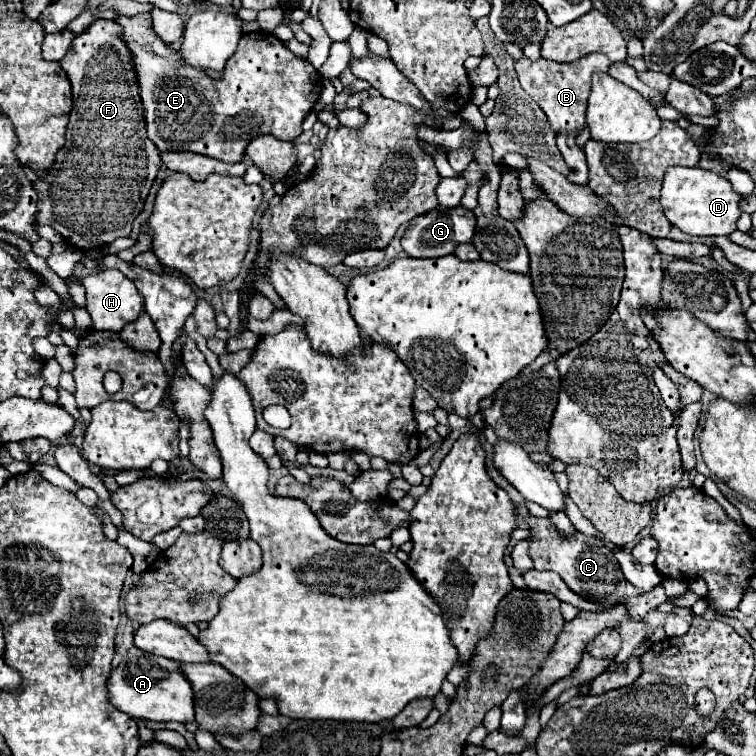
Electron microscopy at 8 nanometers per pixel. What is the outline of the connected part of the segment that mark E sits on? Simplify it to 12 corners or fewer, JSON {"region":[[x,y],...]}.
{"region":[[149,13],[115,17],[159,151],[241,161],[295,141],[323,77],[273,33],[223,79],[189,71]]}

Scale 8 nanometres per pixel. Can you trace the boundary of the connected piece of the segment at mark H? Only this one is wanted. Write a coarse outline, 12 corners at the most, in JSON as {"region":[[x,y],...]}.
{"region":[[73,267],[93,329],[121,331],[143,311],[131,279],[115,269]]}

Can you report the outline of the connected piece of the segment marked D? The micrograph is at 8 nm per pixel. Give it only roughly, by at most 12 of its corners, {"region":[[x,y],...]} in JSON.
{"region":[[669,167],[665,217],[689,235],[729,235],[741,197],[715,171]]}

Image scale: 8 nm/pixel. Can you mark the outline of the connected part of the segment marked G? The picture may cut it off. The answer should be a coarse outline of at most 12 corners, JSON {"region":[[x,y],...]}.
{"region":[[465,207],[429,211],[409,223],[401,245],[409,257],[455,253],[475,235]]}

